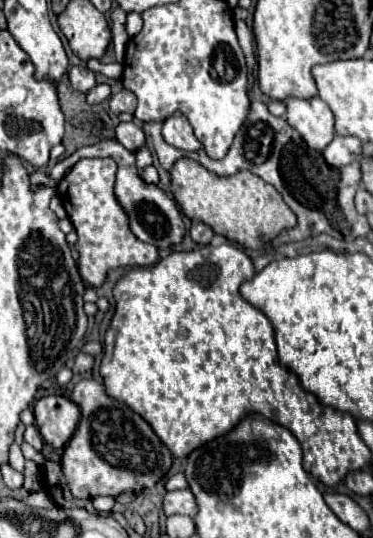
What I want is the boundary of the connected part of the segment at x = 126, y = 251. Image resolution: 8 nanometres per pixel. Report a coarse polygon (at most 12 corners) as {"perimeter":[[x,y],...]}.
{"perimeter":[[81,159],[57,183],[79,273],[153,265],[115,195],[117,163]]}

